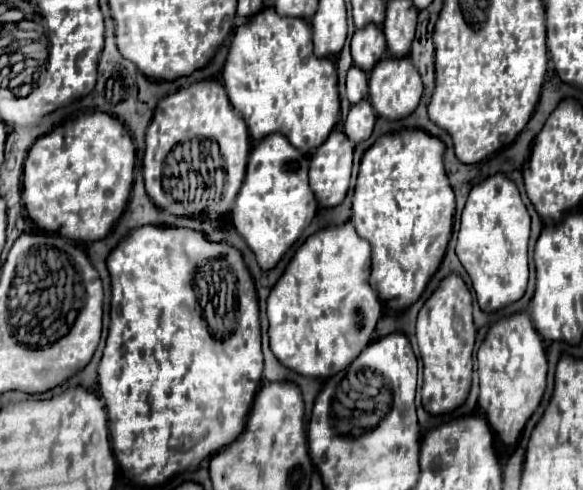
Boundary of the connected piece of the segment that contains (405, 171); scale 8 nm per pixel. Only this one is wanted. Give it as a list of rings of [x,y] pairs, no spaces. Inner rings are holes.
[[[404,129],[400,133],[386,133],[378,137],[360,161],[358,181],[352,197],[352,223],[358,235],[372,245],[370,285],[374,291],[378,291],[380,301],[396,311],[404,311],[418,301],[428,279],[438,269],[452,235],[456,201],[444,171],[444,153],[446,145],[438,137],[422,129]]]

